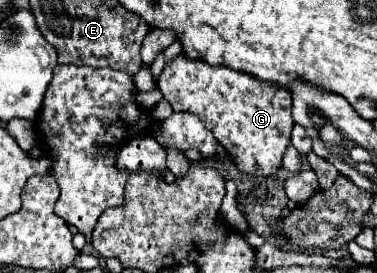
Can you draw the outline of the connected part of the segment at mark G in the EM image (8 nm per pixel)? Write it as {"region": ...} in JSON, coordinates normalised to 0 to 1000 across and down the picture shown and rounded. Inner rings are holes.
{"region":[[[485,194],[438,238],[416,289],[416,326],[454,377],[459,407],[523,414],[639,626],[692,648],[724,641],[745,612],[782,458],[772,429],[772,341],[761,326],[597,238],[554,238],[538,216],[512,223]]]}

